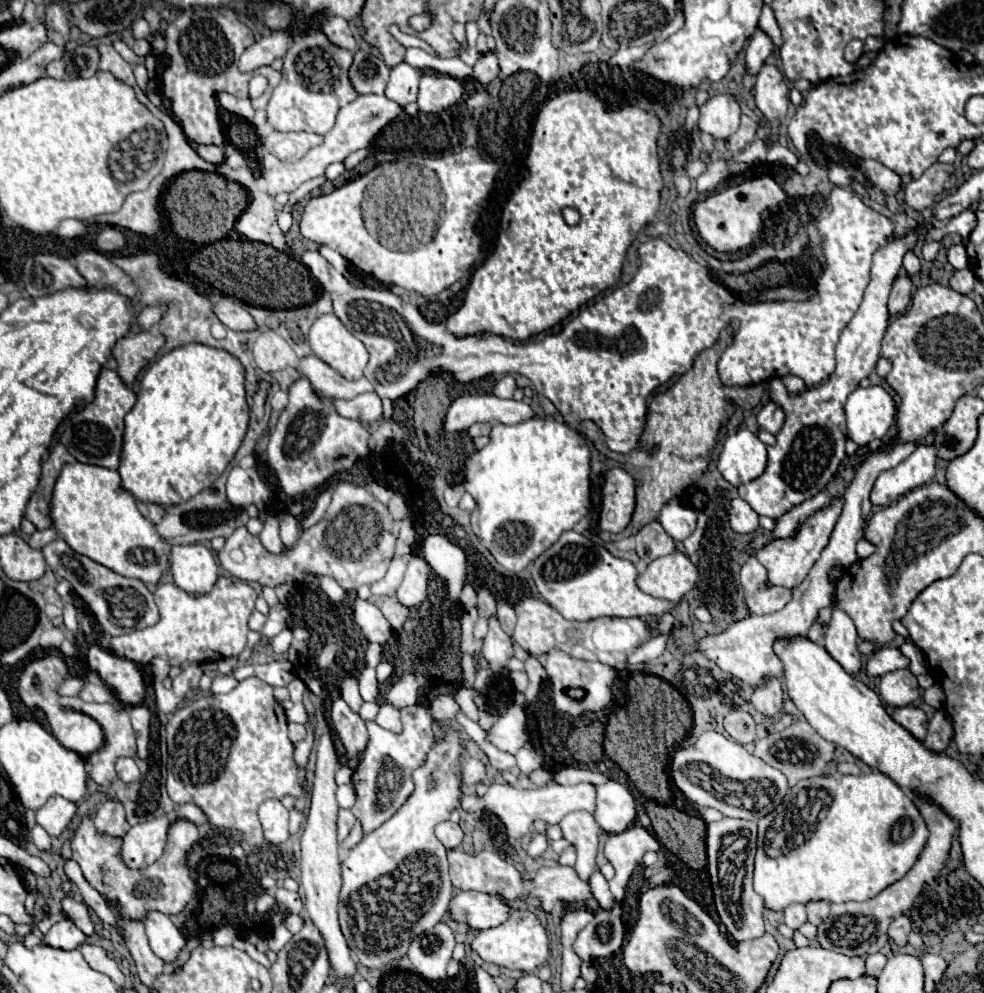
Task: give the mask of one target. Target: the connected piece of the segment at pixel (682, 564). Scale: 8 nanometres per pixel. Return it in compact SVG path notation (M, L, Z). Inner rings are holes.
M675 552L653 560L637 578L639 590L653 598L681 602L683 596L695 586L699 574L687 554Z

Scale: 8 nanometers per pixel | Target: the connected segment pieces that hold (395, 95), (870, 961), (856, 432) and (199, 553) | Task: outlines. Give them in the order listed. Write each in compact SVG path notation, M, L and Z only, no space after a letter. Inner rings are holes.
M401 62L391 68L391 76L385 88L385 96L399 106L407 106L409 102L417 100L421 72L407 62Z
M871 954L871 956L865 958L865 962L867 962L867 974L869 976L879 976L881 970L885 968L887 958L883 954Z
M883 386L857 388L845 404L847 434L859 446L875 438L885 438L895 424L897 406Z
M203 544L171 546L169 574L171 582L189 594L209 592L219 578L215 556Z

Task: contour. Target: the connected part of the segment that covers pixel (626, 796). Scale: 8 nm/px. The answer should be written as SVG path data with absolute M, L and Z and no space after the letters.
M617 780L597 784L597 806L593 812L595 822L609 834L623 832L635 820L635 800L627 786Z

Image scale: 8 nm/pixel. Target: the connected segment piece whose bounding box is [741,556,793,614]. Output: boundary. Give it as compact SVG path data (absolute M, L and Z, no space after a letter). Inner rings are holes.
M751 556L741 568L741 586L745 592L745 602L753 614L773 614L793 596L791 588L773 586L767 582L767 570L755 556Z

